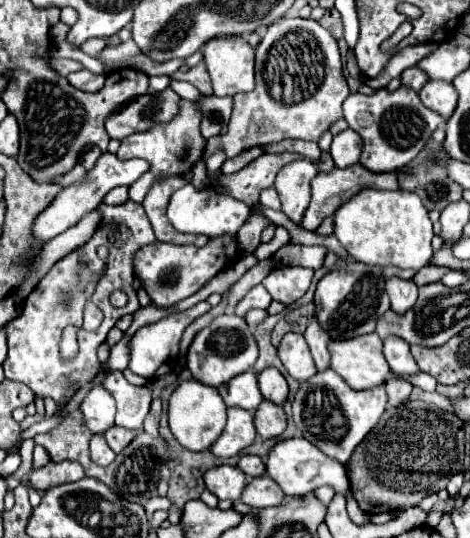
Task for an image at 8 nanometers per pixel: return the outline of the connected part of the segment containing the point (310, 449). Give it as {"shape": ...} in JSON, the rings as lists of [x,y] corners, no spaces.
{"shape":[[[302,437],[278,441],[268,453],[266,473],[280,485],[280,489],[286,495],[292,495],[292,497],[302,497],[322,485],[334,487],[336,493],[346,493],[350,489],[350,481],[348,481],[344,465],[340,465],[338,461],[320,453],[320,449],[316,449],[316,445],[312,445],[310,441],[304,441]]]}

